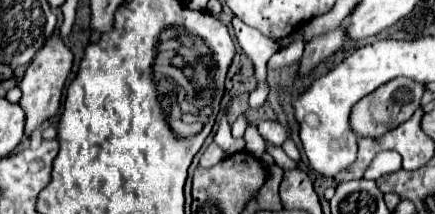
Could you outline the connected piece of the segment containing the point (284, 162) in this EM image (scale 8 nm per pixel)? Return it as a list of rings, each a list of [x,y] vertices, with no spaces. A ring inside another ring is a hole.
[[[266,143],[266,153],[272,155],[272,159],[282,167],[282,169],[290,169],[290,167],[296,167],[294,161],[290,161],[290,157],[284,153],[282,147],[278,145],[272,145],[272,143]]]

